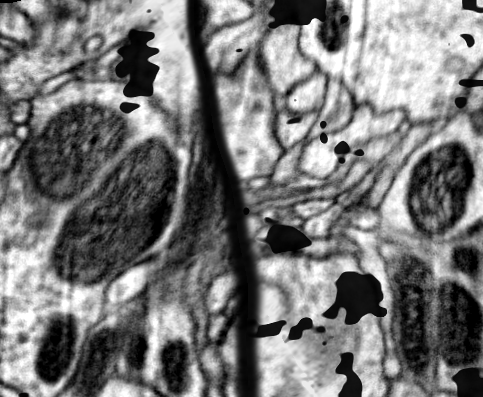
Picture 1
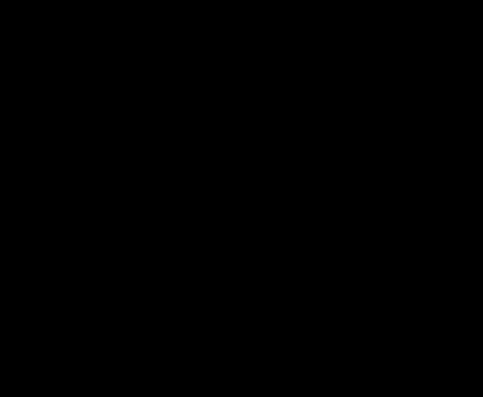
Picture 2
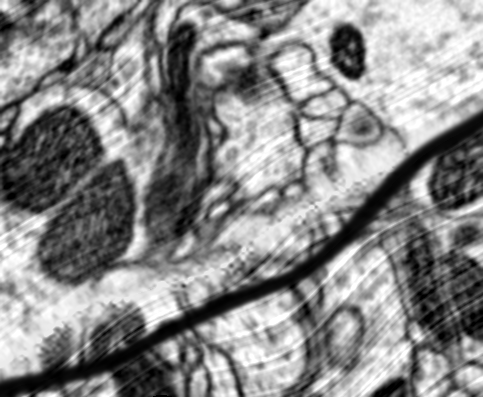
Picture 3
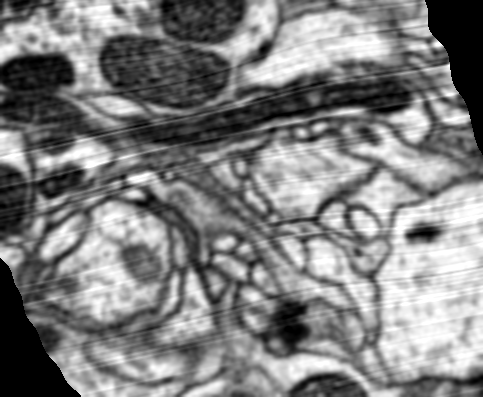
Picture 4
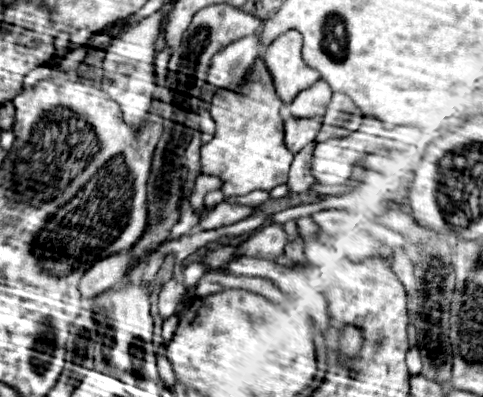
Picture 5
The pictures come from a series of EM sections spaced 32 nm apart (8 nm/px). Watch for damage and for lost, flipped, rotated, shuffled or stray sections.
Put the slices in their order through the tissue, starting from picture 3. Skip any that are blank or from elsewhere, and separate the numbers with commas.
3, 5, 1, 4

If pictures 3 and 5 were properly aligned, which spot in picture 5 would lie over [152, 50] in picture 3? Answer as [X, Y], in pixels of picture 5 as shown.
[159, 53]

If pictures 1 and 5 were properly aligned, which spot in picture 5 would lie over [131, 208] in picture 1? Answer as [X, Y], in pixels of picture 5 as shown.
[96, 212]

